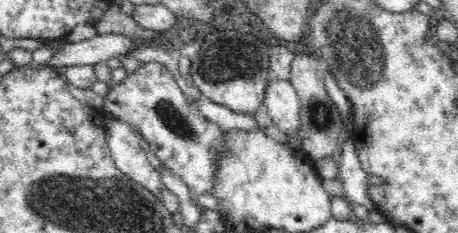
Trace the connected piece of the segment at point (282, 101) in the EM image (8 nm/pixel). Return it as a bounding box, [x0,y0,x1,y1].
[264,79,300,134]

